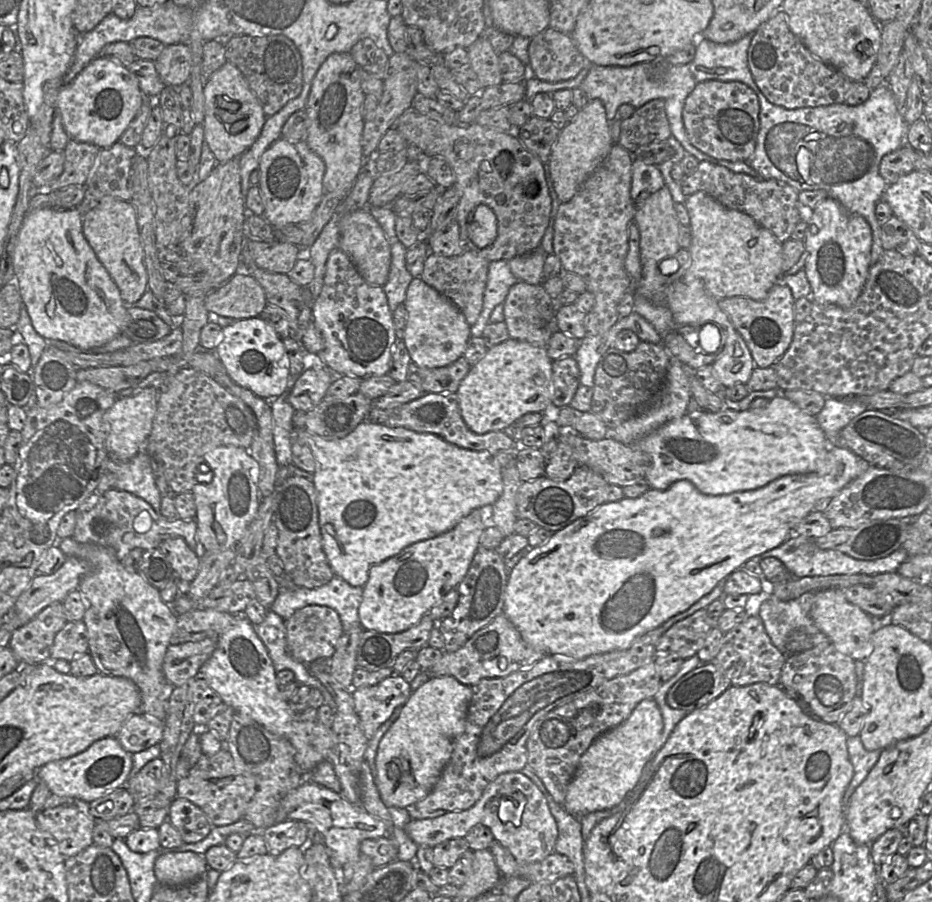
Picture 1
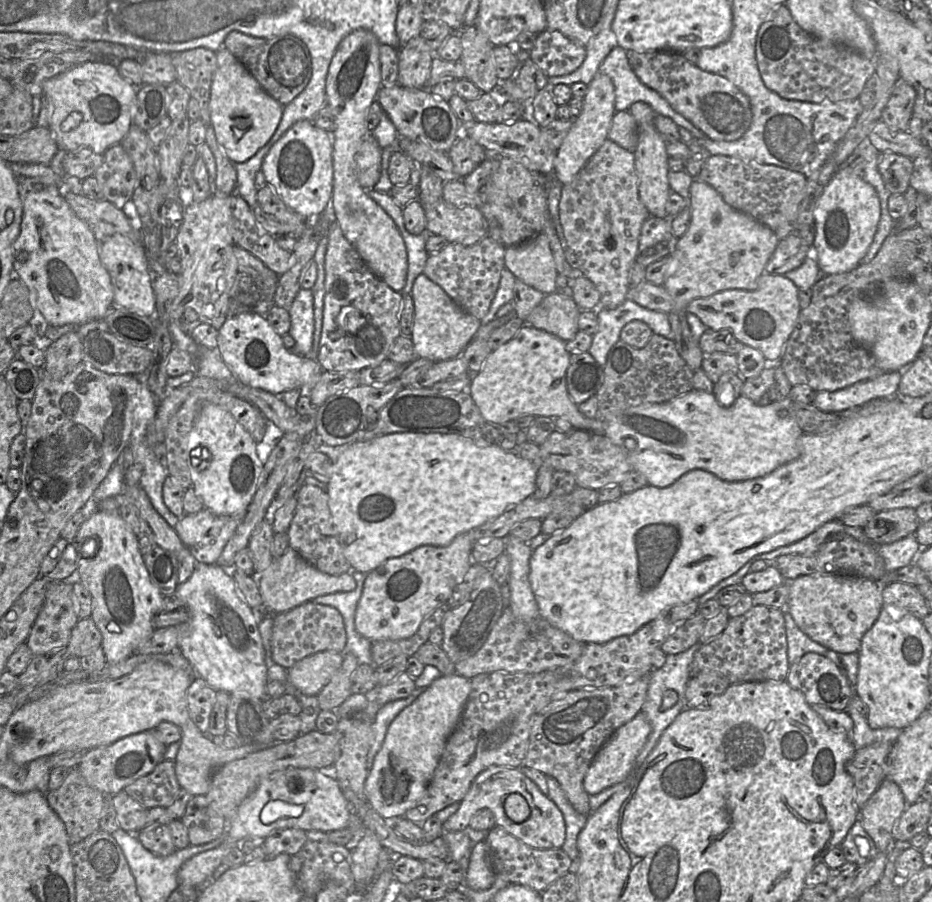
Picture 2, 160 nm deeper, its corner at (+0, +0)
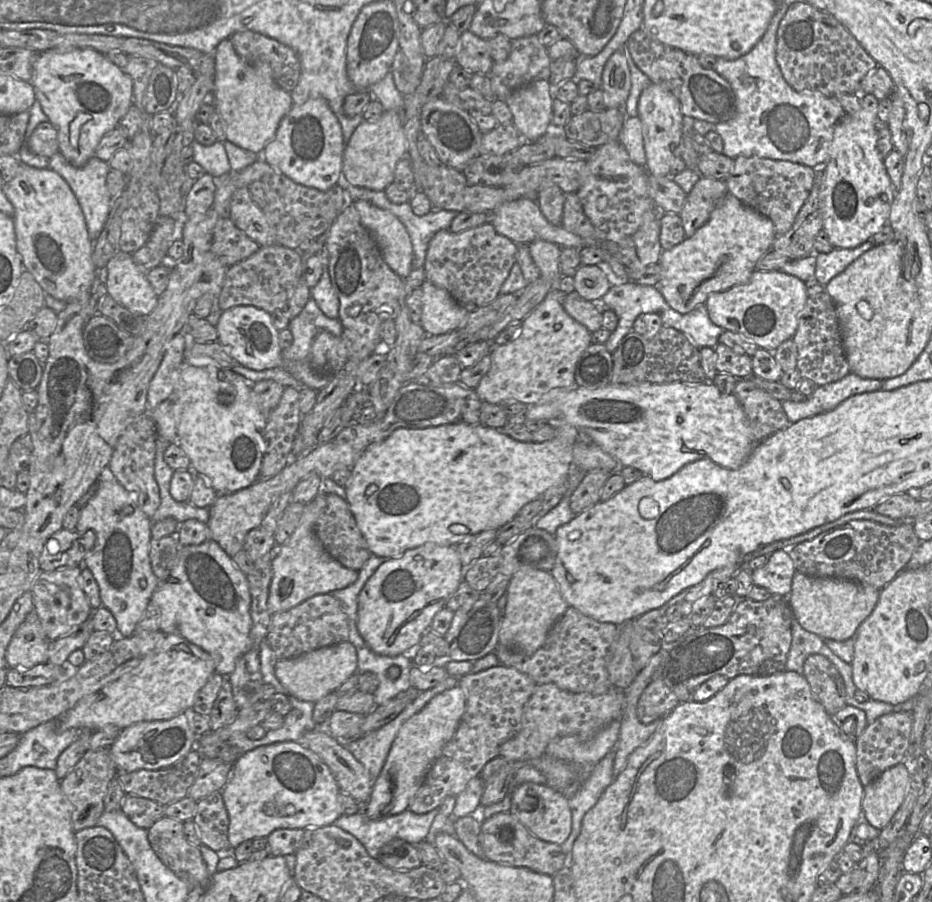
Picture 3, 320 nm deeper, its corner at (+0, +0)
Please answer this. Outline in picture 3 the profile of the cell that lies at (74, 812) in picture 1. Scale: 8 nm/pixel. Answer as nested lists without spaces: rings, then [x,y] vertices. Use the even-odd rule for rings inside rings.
[[[109,748],[88,750],[77,764],[60,780],[60,788],[70,804],[72,827],[75,832],[97,825],[104,812],[104,798],[110,781],[118,776]]]

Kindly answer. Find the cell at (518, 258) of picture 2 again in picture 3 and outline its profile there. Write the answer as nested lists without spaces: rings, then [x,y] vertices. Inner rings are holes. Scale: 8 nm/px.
[[[536,240],[528,244],[530,255],[540,270],[540,276],[555,282],[544,301],[521,323],[521,330],[510,343],[494,346],[491,351],[491,367],[474,389],[482,402],[504,405],[520,402],[535,405],[557,388],[575,386],[575,371],[584,351],[590,346],[592,333],[573,319],[563,308],[559,280],[561,247],[557,244]]]

